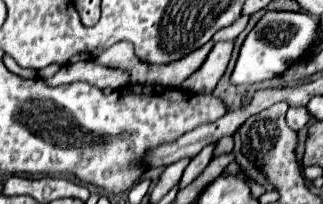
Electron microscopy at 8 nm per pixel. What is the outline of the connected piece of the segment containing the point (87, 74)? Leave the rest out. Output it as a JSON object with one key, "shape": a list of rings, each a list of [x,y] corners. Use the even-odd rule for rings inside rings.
{"shape":[[[86,60],[86,62],[66,64],[66,68],[62,68],[58,74],[54,74],[52,78],[46,78],[48,86],[74,84],[74,82],[88,82],[90,86],[96,86],[96,88],[116,90],[130,84],[130,72],[120,68],[108,68],[94,60]]]}

